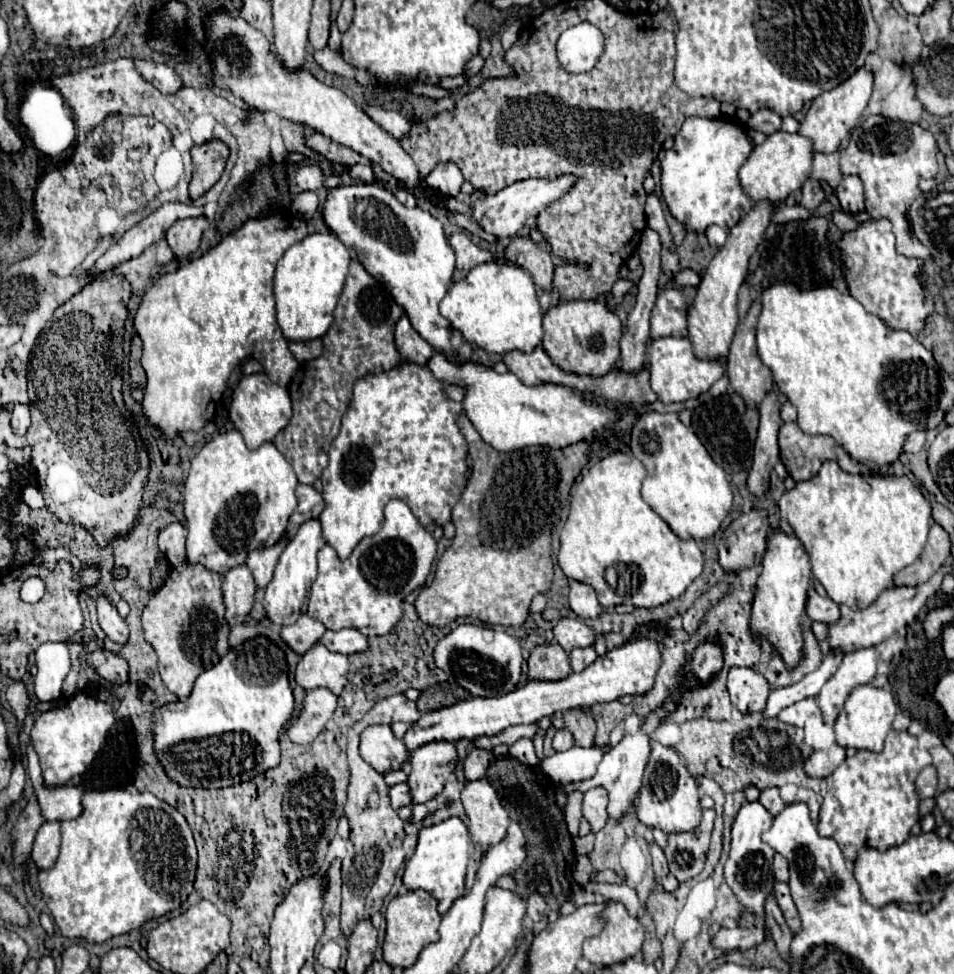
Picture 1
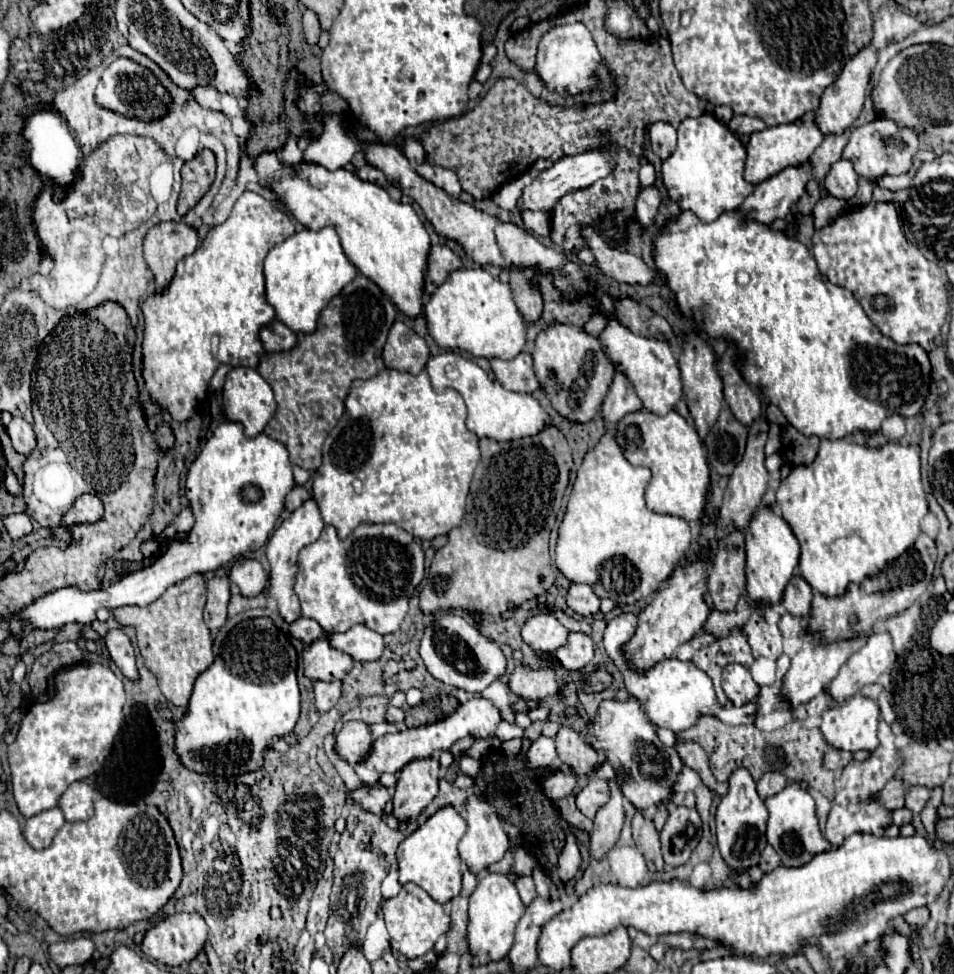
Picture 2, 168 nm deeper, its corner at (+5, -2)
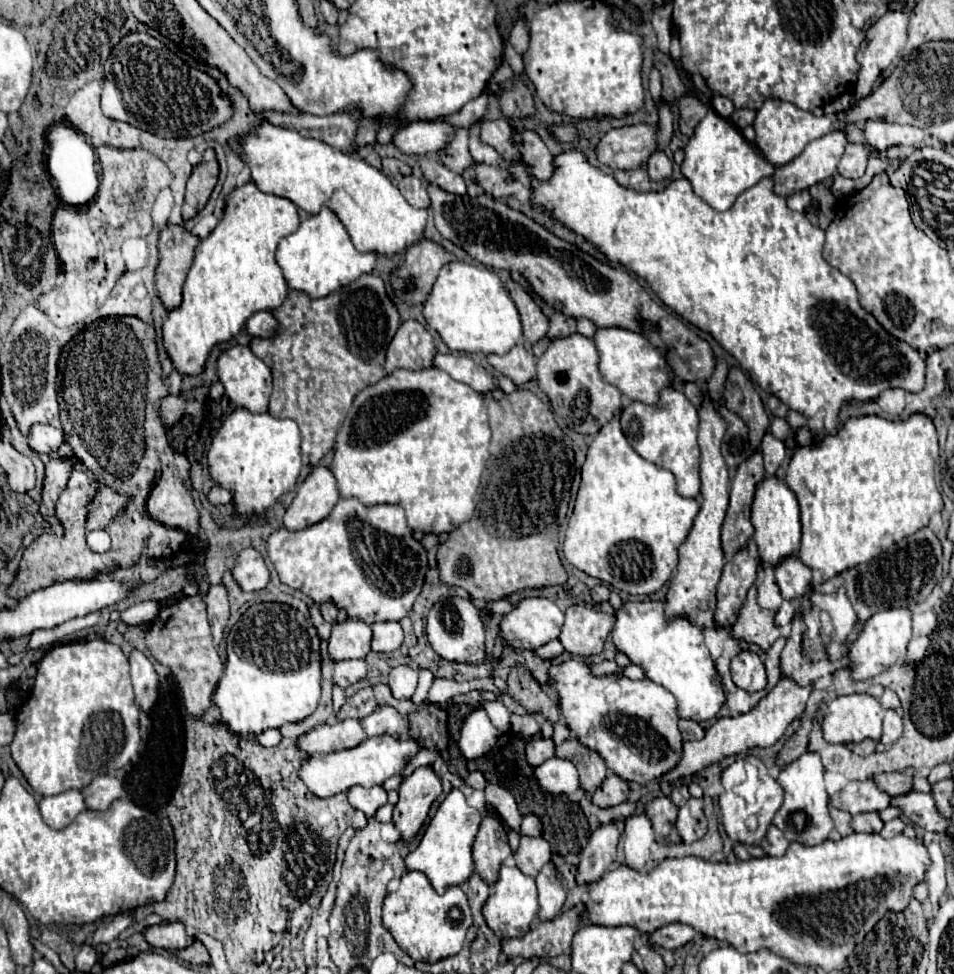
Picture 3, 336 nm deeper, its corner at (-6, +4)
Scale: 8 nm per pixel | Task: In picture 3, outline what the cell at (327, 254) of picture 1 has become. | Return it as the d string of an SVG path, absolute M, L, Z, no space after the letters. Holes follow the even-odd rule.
M327 206L303 220L295 232L281 238L277 248L277 262L285 274L289 288L297 288L311 298L323 298L339 290L341 286L351 284L361 274L373 272L375 258L375 252L359 252L353 246L343 222Z

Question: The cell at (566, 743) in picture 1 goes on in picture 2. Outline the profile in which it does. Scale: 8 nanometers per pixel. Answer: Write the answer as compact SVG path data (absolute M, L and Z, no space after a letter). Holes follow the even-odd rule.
M540 736L536 742L532 742L532 746L528 750L530 768L554 766L556 762L558 762L558 754L556 754L556 740L554 738Z

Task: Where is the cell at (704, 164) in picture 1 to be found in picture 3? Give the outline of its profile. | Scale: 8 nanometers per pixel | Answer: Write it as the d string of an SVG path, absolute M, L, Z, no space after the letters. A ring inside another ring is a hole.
M709 110L685 146L681 172L685 178L691 180L693 192L699 198L703 198L715 210L727 210L741 192L755 186L761 178L771 176L775 168L757 152L753 144L743 138L741 132L737 132L717 112Z

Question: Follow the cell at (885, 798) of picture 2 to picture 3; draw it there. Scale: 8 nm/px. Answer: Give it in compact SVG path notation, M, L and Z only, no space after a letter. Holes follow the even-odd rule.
M871 780L863 782L849 782L843 790L835 792L831 804L839 810L849 810L851 814L859 812L879 812L887 808L891 796L881 792Z

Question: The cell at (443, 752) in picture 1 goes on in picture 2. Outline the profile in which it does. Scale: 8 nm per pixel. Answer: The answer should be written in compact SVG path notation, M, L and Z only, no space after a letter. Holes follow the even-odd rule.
M418 758L400 770L394 792L394 816L398 820L416 820L418 814L438 794L440 764L436 758Z

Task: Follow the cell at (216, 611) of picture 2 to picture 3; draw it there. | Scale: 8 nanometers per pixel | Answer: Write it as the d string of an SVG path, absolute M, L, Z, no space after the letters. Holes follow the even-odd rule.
M223 584L211 586L207 596L205 596L205 604L207 604L207 616L209 616L209 624L213 630L213 644L219 646L221 638L223 638L223 630L225 624L229 620L229 602L227 602L227 588Z

